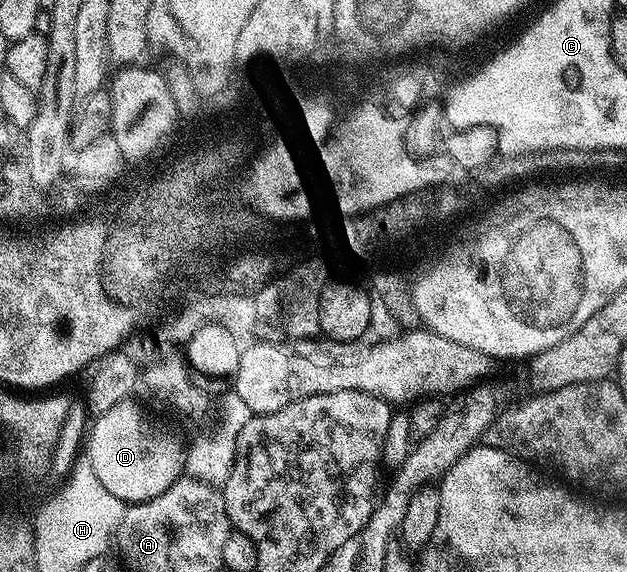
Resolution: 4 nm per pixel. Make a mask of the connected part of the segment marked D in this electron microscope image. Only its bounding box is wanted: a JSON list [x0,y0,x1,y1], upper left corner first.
[86,399,186,504]

